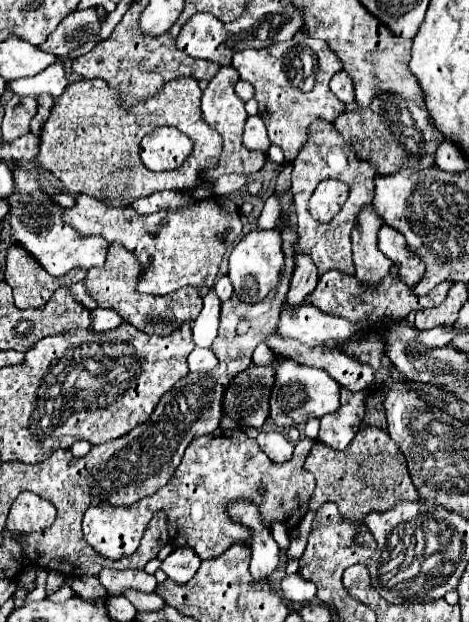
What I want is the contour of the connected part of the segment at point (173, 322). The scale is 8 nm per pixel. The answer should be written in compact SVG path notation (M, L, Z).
M111 244L103 268L91 268L83 282L89 290L89 294L97 300L97 304L101 308L117 310L125 318L125 322L129 322L131 326L135 326L137 330L141 330L145 334L167 336L167 334L179 330L181 324L193 322L199 316L199 312L203 308L199 288L185 286L167 296L141 294L141 292L137 292L137 276L139 274L141 274L141 268L139 268L139 262L135 260L133 252L127 252L127 248L123 248L121 244Z

